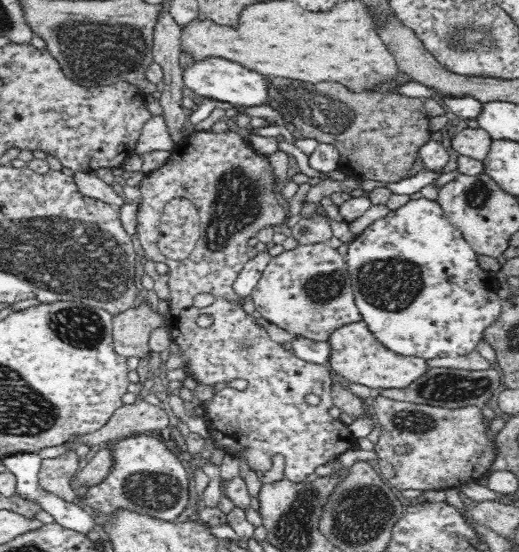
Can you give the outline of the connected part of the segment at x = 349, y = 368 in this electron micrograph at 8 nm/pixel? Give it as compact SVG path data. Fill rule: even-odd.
M364 321L340 327L330 336L329 342L331 347L328 361L330 369L345 377L350 383L358 383L358 385L366 385L374 389L404 389L422 377L429 368L426 359L398 355L387 349L370 332Z

